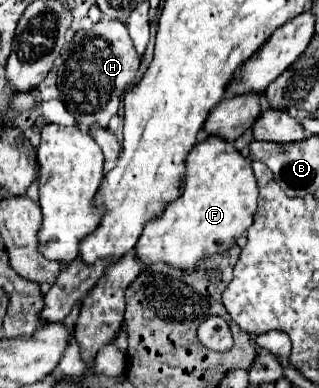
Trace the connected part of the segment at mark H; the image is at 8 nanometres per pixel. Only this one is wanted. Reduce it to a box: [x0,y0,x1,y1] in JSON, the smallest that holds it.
[57,20,139,128]

